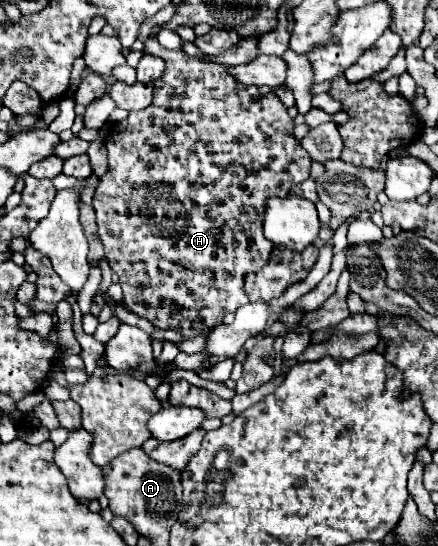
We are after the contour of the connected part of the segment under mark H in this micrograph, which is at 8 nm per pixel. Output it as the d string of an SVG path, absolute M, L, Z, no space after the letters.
M152 38L144 42L144 52L160 54L160 58L166 62L166 72L162 74L162 78L154 82L154 102L144 110L130 112L126 120L116 122L112 130L106 134L104 144L108 148L108 172L102 176L100 186L96 188L92 206L96 210L98 236L104 244L106 258L112 270L118 274L120 278L118 282L124 290L124 306L136 316L150 320L154 326L162 330L178 330L184 338L194 338L198 334L208 332L218 322L222 322L224 314L234 312L236 308L240 308L240 304L248 302L248 296L244 292L244 276L262 269L274 248L273 244L262 234L266 198L274 198L274 196L286 198L292 186L308 180L312 158L308 156L308 152L304 152L300 140L296 140L294 120L288 116L286 106L280 102L276 94L262 96L258 94L256 86L244 86L236 82L236 78L228 72L228 66L192 58L184 54L182 50L166 50Z

